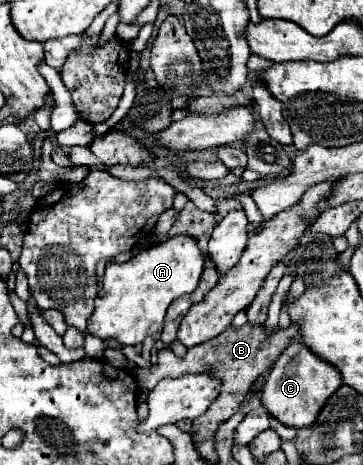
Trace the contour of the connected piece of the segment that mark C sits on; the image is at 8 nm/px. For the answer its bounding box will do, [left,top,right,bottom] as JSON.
[262,339,342,427]

